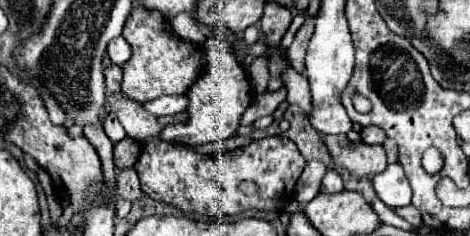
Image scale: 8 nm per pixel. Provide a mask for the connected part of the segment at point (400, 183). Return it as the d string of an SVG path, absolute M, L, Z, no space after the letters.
M390 163L382 173L374 175L372 185L386 207L398 209L398 207L410 205L412 189L400 163Z

